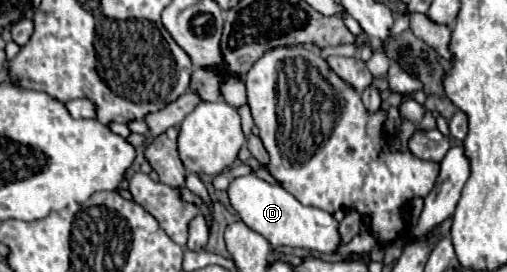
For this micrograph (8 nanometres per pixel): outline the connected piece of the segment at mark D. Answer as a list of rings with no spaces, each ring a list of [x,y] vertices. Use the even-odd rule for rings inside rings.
[[[246,175],[246,177],[234,179],[228,187],[228,197],[230,197],[232,207],[238,211],[240,219],[250,229],[254,229],[256,233],[266,237],[270,241],[270,245],[274,245],[274,247],[290,245],[290,247],[300,247],[300,249],[310,249],[310,251],[330,255],[330,253],[336,253],[342,243],[340,233],[338,233],[338,221],[330,213],[302,205],[284,187],[270,185],[262,179],[258,179],[256,175]]]

